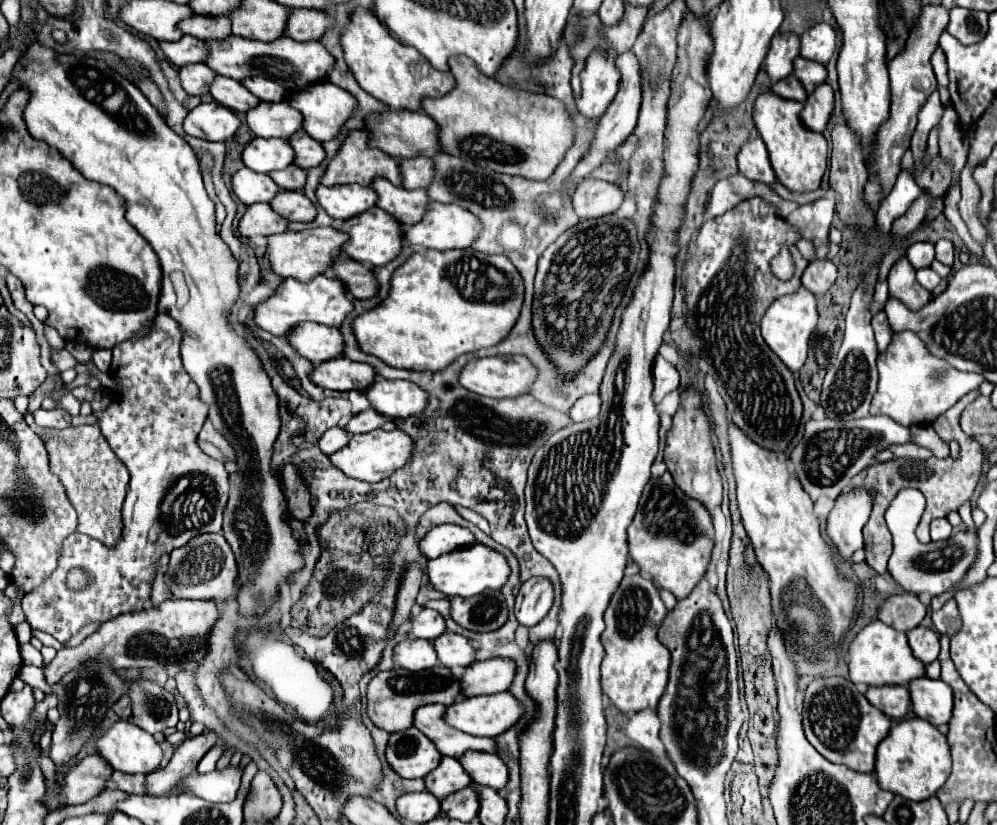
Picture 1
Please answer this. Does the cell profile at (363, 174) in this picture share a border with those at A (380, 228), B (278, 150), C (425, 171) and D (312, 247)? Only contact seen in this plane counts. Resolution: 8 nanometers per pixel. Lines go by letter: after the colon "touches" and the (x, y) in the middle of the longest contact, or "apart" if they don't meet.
A: apart
B: apart
C: touches (400, 172)
D: apart

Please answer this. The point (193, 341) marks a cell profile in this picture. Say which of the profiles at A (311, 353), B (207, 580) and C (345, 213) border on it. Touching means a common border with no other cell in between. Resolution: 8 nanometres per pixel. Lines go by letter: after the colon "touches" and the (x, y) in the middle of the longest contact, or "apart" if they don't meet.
A: apart
B: touches (235, 561)
C: apart

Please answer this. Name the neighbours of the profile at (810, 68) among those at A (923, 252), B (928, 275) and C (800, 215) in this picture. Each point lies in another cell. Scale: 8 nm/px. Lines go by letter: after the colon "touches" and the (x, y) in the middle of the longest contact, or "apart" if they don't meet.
A: apart
B: apart
C: apart

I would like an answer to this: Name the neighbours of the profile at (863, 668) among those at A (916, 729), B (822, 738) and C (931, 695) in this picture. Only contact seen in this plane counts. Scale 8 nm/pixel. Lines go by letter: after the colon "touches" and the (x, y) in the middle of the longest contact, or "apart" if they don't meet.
A: apart
B: touches (855, 686)
C: touches (915, 678)

